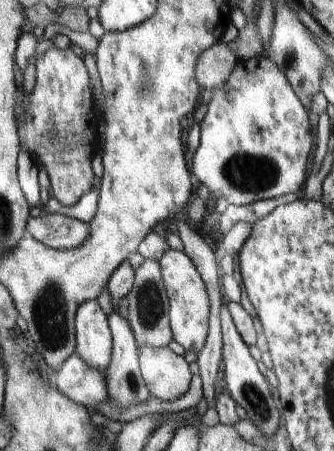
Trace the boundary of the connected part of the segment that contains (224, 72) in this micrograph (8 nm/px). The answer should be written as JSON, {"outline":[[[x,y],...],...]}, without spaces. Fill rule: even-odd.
{"outline":[[[222,41],[205,50],[195,64],[195,81],[200,91],[214,90],[226,84],[237,61]]]}

